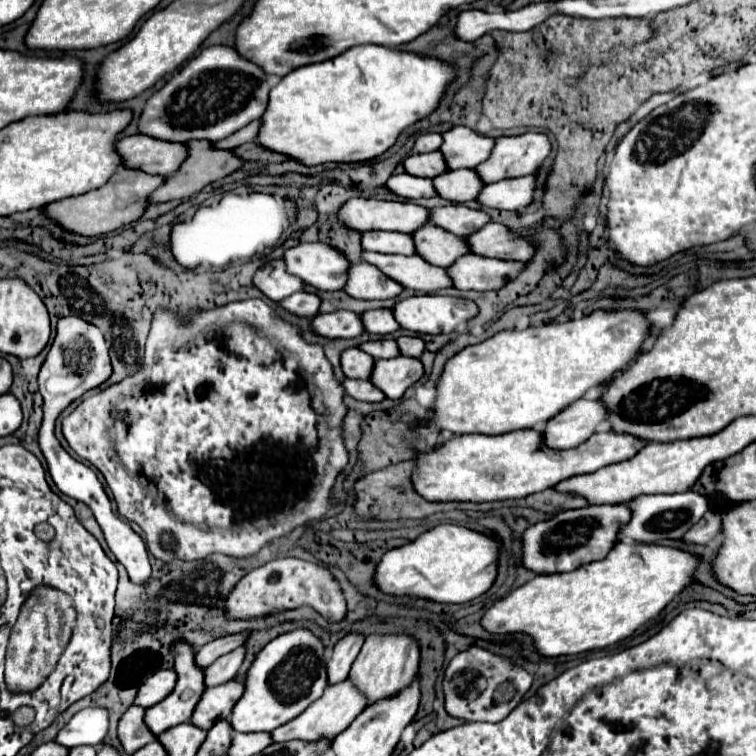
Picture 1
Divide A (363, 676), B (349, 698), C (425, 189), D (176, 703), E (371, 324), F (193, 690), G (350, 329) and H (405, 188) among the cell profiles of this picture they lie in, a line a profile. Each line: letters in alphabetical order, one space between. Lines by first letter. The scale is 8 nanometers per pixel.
A
B
C H
D F
E
G

